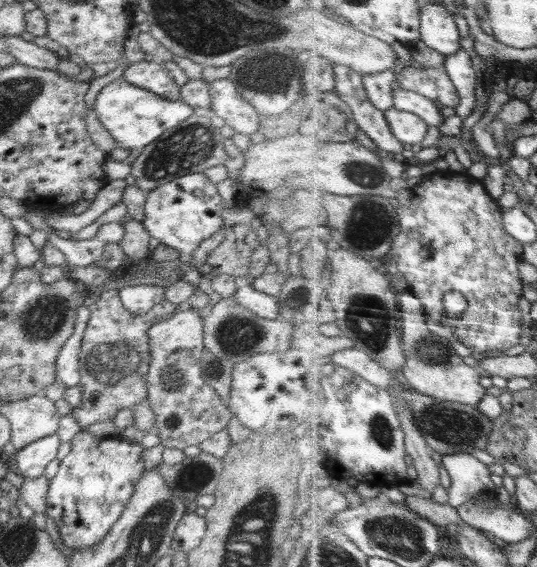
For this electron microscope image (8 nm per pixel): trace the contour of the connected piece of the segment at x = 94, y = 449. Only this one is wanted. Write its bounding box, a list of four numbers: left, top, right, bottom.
[46,430,143,551]

